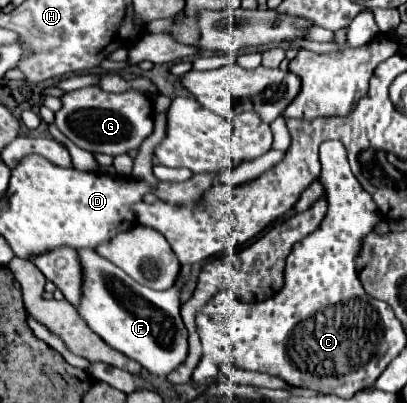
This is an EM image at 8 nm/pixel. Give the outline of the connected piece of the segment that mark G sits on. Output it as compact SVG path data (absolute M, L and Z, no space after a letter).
M86 86L62 96L62 108L56 112L56 126L78 148L118 156L138 148L142 140L152 134L152 112L152 100L140 90L108 94L100 86Z

